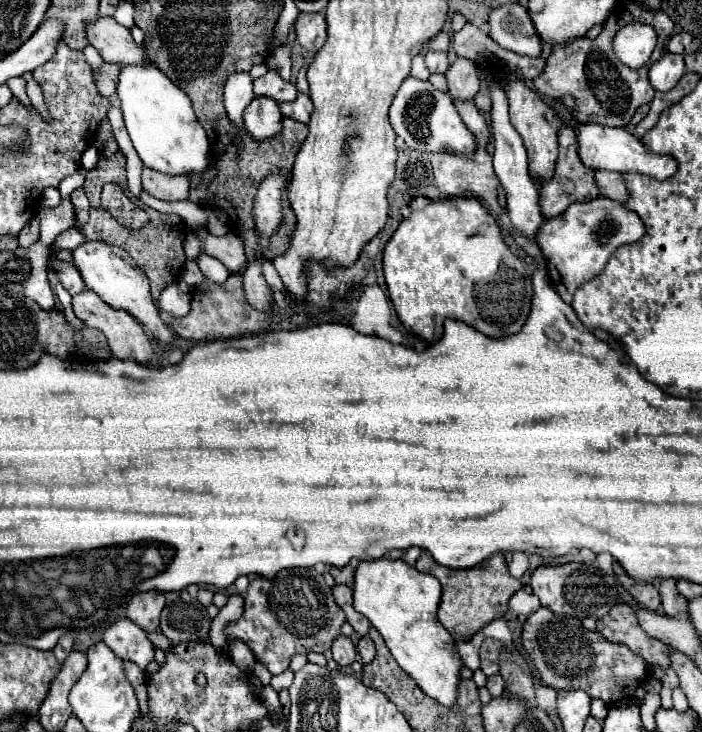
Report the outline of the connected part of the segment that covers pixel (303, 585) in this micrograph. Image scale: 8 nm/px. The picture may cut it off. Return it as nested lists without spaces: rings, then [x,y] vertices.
[[[314,568],[284,570],[272,580],[256,576],[250,582],[244,613],[240,620],[224,628],[228,640],[244,642],[258,662],[262,662],[270,674],[282,674],[288,670],[294,654],[326,652],[332,640],[340,634],[340,626],[346,616],[332,598],[332,588],[324,582],[322,574]]]

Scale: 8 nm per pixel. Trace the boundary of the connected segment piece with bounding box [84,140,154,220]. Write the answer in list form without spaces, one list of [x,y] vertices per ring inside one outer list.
[[[114,140],[100,150],[98,166],[94,170],[88,170],[88,174],[86,174],[84,190],[86,190],[86,196],[88,196],[88,200],[92,204],[92,208],[96,208],[100,204],[100,188],[106,182],[120,184],[120,188],[124,190],[128,198],[139,207],[144,208],[150,214],[150,218],[154,220],[154,210],[148,208],[146,204],[139,198],[134,197],[126,188],[126,158],[124,158],[124,154],[120,152],[120,148],[116,146]]]

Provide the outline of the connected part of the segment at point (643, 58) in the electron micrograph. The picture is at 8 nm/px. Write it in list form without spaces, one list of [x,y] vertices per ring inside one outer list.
[[[634,22],[618,30],[614,38],[614,54],[630,68],[640,68],[650,60],[656,46],[656,32],[652,26]]]

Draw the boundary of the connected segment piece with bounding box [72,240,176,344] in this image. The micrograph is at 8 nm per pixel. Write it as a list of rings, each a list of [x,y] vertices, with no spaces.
[[[88,240],[82,246],[78,246],[72,252],[72,256],[74,256],[74,264],[80,270],[86,286],[90,290],[94,290],[106,304],[110,304],[114,308],[128,310],[138,322],[142,322],[146,328],[150,328],[150,332],[154,334],[154,338],[158,342],[172,344],[176,340],[174,330],[160,320],[158,306],[152,300],[152,296],[150,296],[150,282],[148,282],[148,278],[138,270],[134,260],[122,248],[106,244],[102,240]]]

